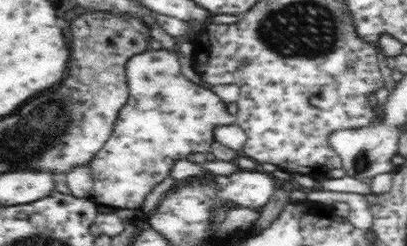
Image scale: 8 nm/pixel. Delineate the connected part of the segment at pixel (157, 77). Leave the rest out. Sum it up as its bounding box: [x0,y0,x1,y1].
[89,49,237,208]

